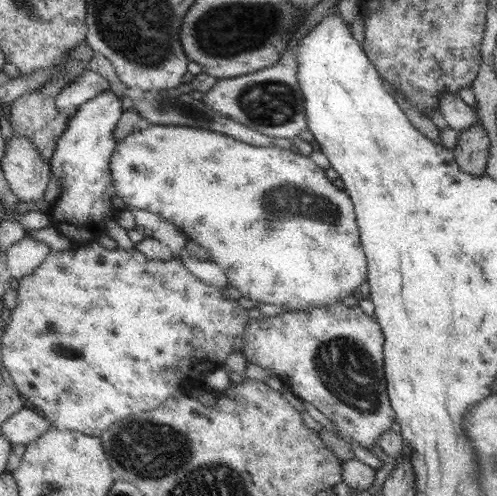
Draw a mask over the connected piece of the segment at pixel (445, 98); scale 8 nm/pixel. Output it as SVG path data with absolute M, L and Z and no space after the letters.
M443 92L439 96L439 109L446 125L458 134L481 121L479 115L474 113L473 107L466 105L456 93Z

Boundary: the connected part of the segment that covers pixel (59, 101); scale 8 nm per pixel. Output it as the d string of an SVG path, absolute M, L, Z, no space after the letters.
M88 68L55 97L58 112L72 116L79 106L109 89L108 81Z

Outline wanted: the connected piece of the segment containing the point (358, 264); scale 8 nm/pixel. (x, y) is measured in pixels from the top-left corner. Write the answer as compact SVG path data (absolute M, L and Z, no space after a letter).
M143 125L140 132L129 132L117 141L116 150L110 159L112 184L117 196L125 202L126 208L132 207L158 214L177 226L190 241L210 251L212 262L219 265L228 277L228 284L236 286L244 298L255 300L259 304L283 306L286 311L308 311L342 301L353 294L356 288L367 281L367 259L359 237L359 226L356 222L355 208L348 193L338 189L325 175L325 171L310 160L309 156L294 153L281 147L253 147L235 138L219 132L188 128L188 126Z

